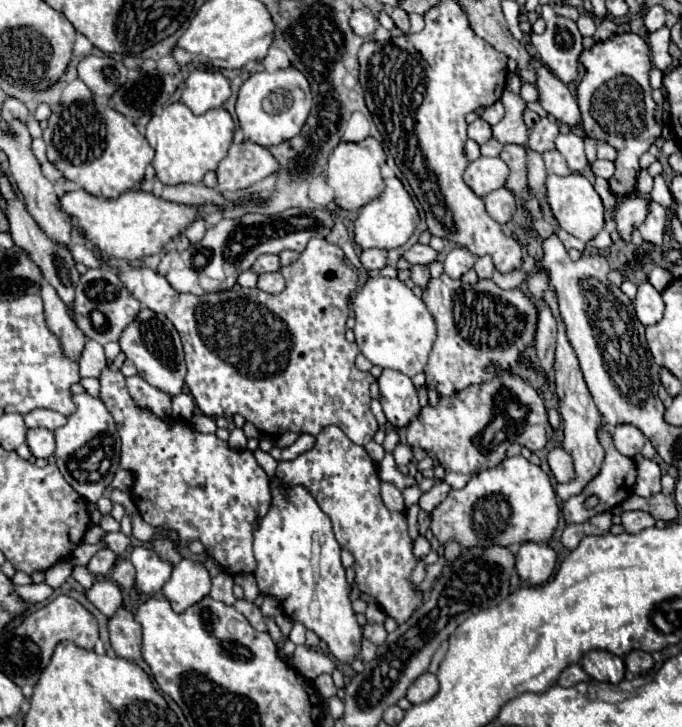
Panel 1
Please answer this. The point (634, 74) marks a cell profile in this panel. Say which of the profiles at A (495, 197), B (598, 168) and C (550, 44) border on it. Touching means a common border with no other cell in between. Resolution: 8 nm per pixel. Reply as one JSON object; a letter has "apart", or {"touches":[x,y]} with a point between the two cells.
{"A":"apart","B":{"touches":[614,171]},"C":{"touches":[579,58]}}

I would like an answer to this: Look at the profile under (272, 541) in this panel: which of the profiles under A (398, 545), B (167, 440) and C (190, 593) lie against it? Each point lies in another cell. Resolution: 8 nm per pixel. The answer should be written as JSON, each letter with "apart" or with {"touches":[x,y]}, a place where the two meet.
{"A":{"touches":[317,505]},"B":{"touches":[255,524]},"C":"apart"}

